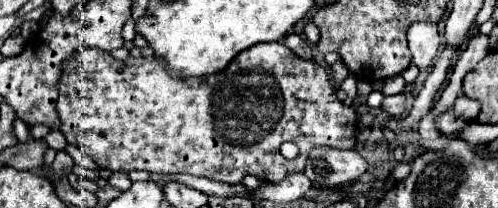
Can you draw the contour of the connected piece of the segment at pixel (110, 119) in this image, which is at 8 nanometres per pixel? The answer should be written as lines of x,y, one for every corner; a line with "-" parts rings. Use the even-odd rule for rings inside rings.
260,43
254,45
246,51
242,51
238,57
234,57
234,61
220,73
214,73
210,77
172,77
166,69
166,61
162,61
162,57
126,57
126,59
114,59
108,51
104,49
82,49
74,59
68,59
62,67
62,75
60,75
60,83
58,83
58,115
62,119
60,131
66,135
68,143
82,147
82,151
86,155
90,155
98,167
102,169
110,169
110,171
152,171
152,173
190,173
190,175
198,175
198,177
206,177
212,181
222,181
222,183
240,183
244,175
254,175
258,179
264,179
268,183
280,183
288,173
302,173
304,171
304,163
306,157
310,153
310,149
314,145
330,145
336,149
354,149
356,145
356,111
352,107
346,107
338,97
336,97
336,89
326,73
324,67
320,67
316,61
312,59
302,59
296,53
292,53
284,43
-
284,141
292,141
298,145
300,153
294,161
288,161
286,157
282,157
280,153
280,145

